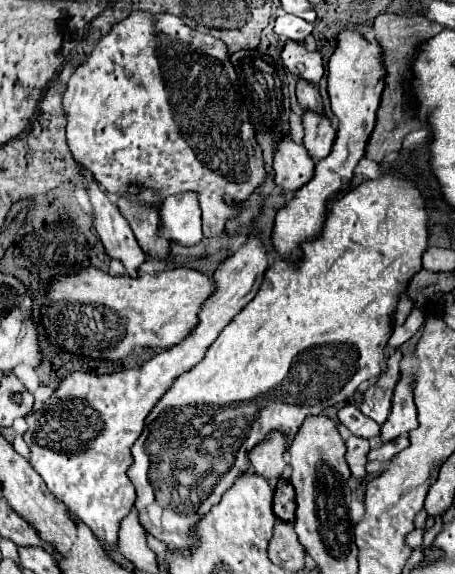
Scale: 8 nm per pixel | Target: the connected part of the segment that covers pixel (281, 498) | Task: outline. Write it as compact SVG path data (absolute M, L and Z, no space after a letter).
M285 478L277 482L275 496L273 496L273 510L285 522L291 522L295 518L295 490L291 482Z

